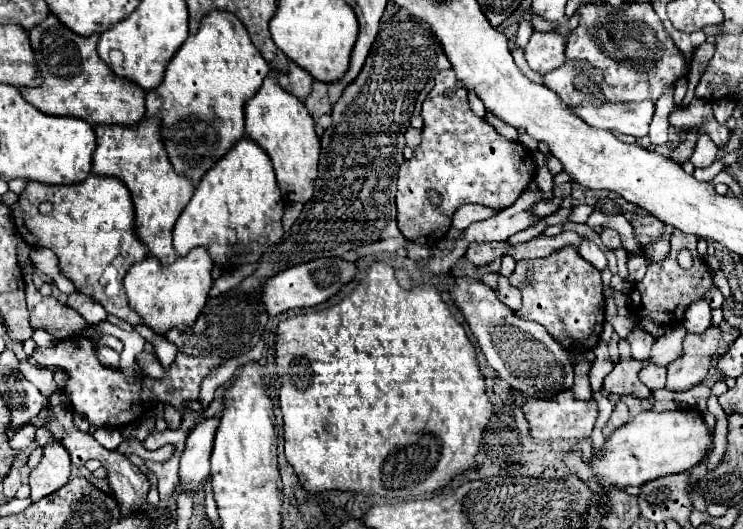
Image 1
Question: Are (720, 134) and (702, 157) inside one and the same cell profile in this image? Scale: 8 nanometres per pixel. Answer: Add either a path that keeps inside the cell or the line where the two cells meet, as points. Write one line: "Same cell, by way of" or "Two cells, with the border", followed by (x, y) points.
Two cells, with the border (699, 135), (707, 134), (714, 141), (714, 144), (717, 144), (717, 147), (720, 148)

